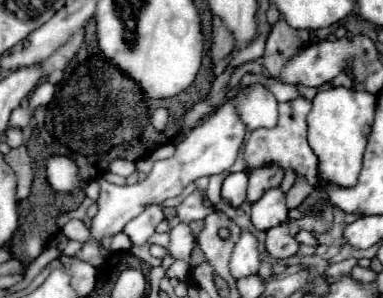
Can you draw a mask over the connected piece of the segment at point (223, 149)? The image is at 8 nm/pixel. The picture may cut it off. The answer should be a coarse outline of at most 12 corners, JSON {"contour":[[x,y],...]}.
{"contour":[[235,97],[155,161],[135,185],[97,177],[93,239],[77,253],[99,267],[97,243],[145,207],[227,171],[247,135]]}

